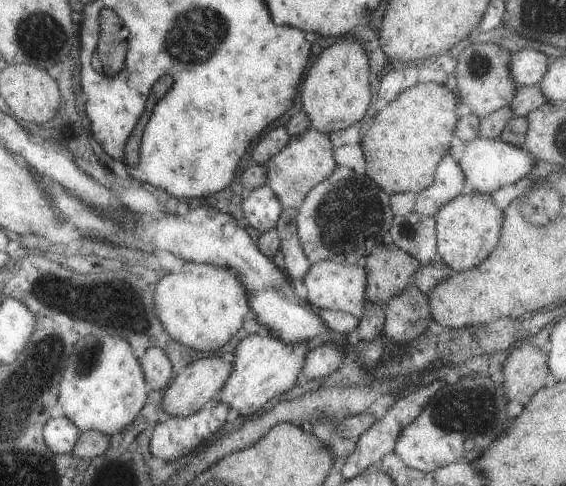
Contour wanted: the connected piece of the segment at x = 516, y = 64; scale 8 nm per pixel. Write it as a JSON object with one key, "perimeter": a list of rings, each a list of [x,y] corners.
{"perimeter":[[[522,48],[511,54],[508,69],[516,87],[532,86],[540,81],[546,69],[549,58],[532,48]]]}

